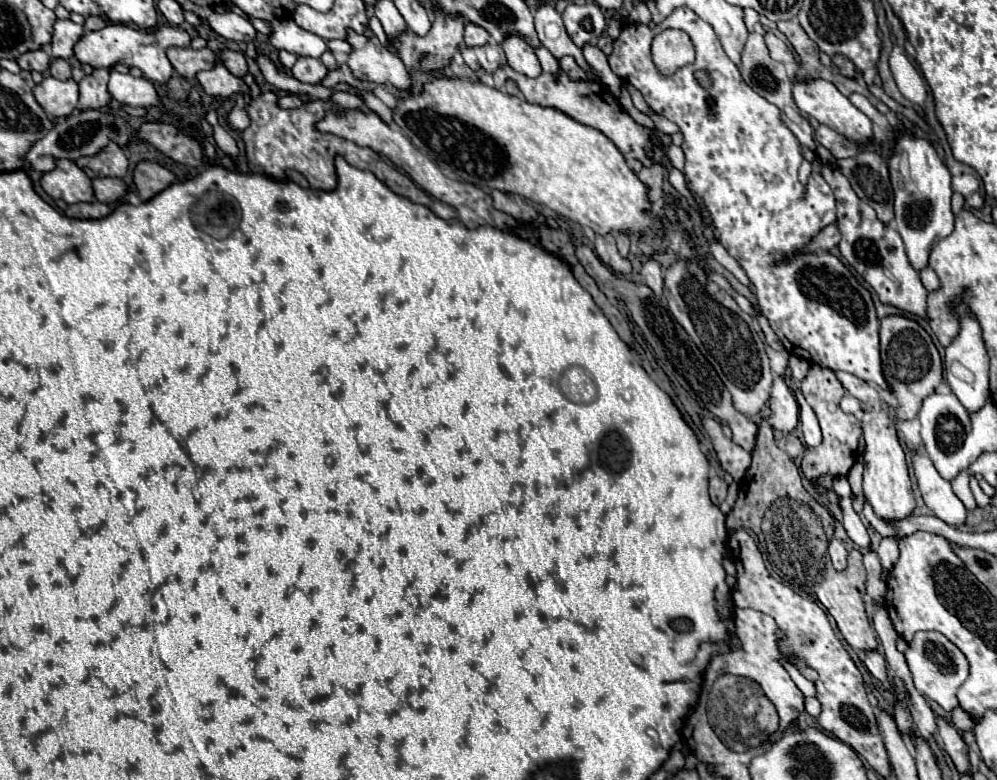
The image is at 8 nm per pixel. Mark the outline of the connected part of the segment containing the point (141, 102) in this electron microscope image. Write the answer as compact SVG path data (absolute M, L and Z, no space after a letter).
M111 72L109 92L117 102L133 108L151 108L161 104L161 98L153 82L149 82L145 76L135 78L131 74Z

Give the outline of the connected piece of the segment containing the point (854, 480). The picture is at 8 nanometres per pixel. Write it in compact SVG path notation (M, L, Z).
M859 460L853 464L853 468L847 474L847 480L849 480L853 492L861 492L861 478L863 478L863 462Z

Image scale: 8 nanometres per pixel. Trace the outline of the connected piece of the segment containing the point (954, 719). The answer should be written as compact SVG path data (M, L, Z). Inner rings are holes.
M955 708L953 712L951 712L951 716L949 716L949 722L957 728L957 730L961 730L961 732L965 732L967 728L971 728L971 726L975 726L975 722L961 710L961 708Z

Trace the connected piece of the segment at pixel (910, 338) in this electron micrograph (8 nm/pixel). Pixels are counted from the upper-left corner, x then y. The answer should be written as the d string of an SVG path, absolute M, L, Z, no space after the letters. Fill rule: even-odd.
M887 316L881 320L879 328L881 338L881 370L889 382L891 394L897 398L897 418L913 420L921 408L921 402L935 392L943 380L943 366L935 344L929 334L915 322L905 316Z

